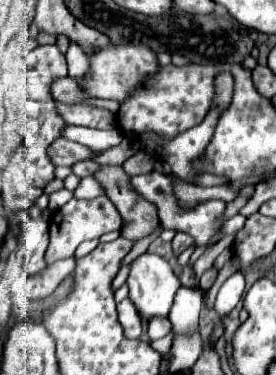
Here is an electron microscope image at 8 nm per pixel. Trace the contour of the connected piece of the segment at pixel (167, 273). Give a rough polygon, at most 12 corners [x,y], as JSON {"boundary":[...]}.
{"boundary":[[142,254],[128,286],[138,316],[168,318],[182,284],[164,258]]}

